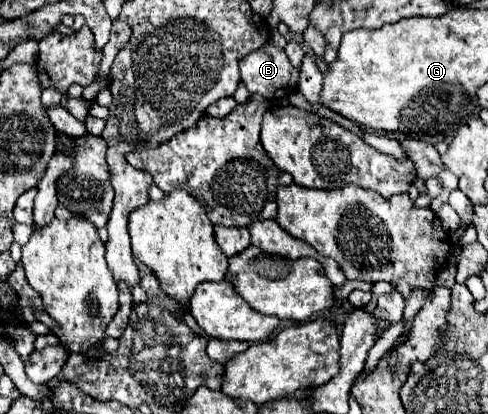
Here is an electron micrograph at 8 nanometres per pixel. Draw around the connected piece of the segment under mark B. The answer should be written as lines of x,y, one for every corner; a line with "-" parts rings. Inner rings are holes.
267,43
249,57
239,61
241,81
249,93
259,93
267,99
281,99
297,91
299,71
289,63
283,49

